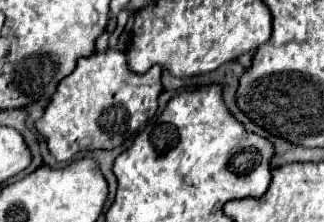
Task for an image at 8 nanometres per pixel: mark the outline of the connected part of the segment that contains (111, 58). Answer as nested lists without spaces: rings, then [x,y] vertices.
[[[107,50],[107,52],[95,52],[87,58],[77,60],[77,68],[65,76],[65,80],[59,82],[55,96],[47,104],[43,116],[35,122],[37,132],[41,132],[47,140],[49,152],[55,156],[57,162],[69,162],[75,154],[87,152],[87,150],[113,150],[125,144],[131,136],[139,132],[139,128],[153,118],[157,112],[157,98],[161,94],[161,68],[153,66],[145,74],[133,74],[127,70],[125,54],[119,50]]]

